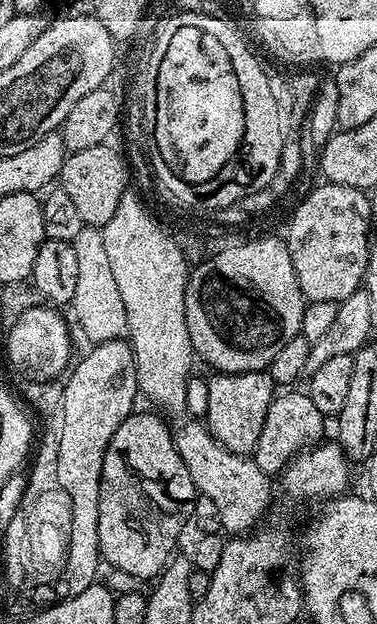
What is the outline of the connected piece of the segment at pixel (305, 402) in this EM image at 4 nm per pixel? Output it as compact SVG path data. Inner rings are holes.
M296 390L281 391L273 399L270 410L266 410L266 422L262 422L262 434L258 434L254 459L258 470L262 470L270 478L279 477L295 456L316 447L325 439L325 416L320 413L318 406L314 406L307 391L292 391Z

